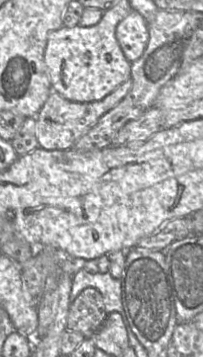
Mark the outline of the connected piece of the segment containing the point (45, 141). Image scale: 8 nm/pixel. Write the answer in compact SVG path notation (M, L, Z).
M128 79L103 99L92 102L71 101L59 93L52 91L34 117L36 121L36 138L39 147L46 150L65 150L72 148L97 123L102 115L116 106L126 96L131 86L132 82Z

